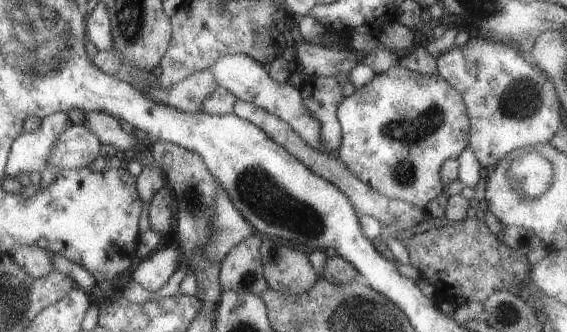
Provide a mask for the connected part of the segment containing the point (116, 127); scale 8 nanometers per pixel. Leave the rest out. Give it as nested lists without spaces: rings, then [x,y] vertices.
[[[86,111],[82,114],[84,120],[81,124],[94,134],[101,144],[112,145],[125,155],[131,155],[131,152],[136,151],[134,134],[124,133],[116,117],[96,111]]]

